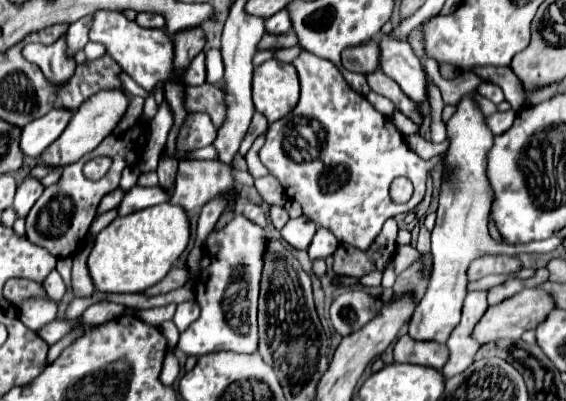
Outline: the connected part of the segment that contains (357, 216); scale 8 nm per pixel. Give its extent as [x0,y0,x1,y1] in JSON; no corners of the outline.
[260,50,444,250]

